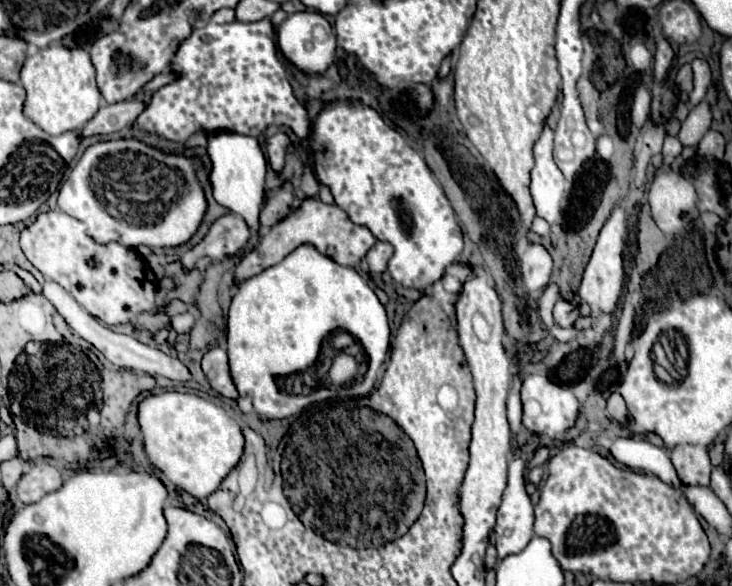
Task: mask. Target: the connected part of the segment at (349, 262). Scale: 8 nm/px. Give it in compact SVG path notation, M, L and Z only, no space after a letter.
M305 199L305 201L301 201L301 207L293 209L285 219L281 219L275 227L271 227L261 237L259 245L253 251L249 251L241 257L241 261L235 265L233 279L237 283L243 283L245 279L267 269L269 265L277 265L295 247L299 247L303 243L313 243L315 247L319 247L319 251L323 251L323 255L335 259L337 263L359 269L359 263L363 261L363 257L375 245L375 237L371 235L371 231L367 231L367 227L359 227L359 225L351 223L347 213L343 209L339 209L337 205L325 205L319 199Z

